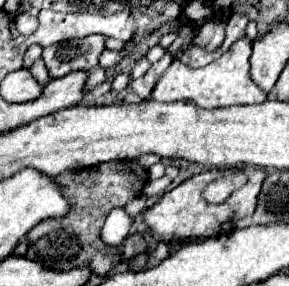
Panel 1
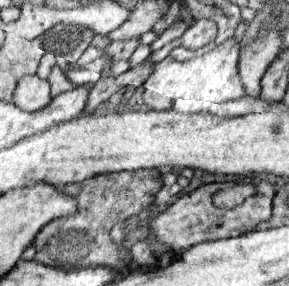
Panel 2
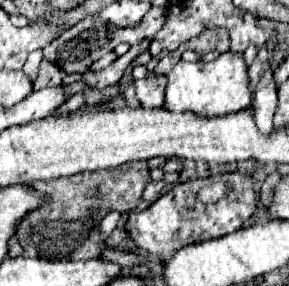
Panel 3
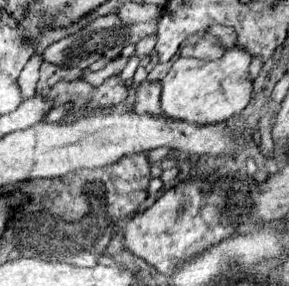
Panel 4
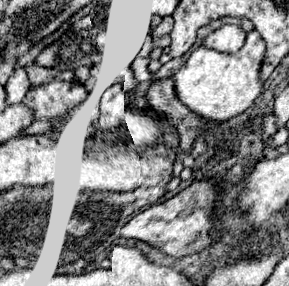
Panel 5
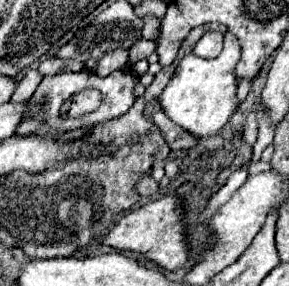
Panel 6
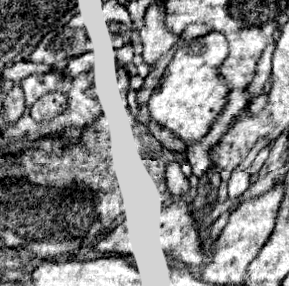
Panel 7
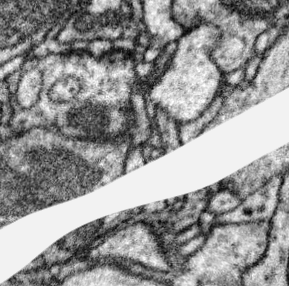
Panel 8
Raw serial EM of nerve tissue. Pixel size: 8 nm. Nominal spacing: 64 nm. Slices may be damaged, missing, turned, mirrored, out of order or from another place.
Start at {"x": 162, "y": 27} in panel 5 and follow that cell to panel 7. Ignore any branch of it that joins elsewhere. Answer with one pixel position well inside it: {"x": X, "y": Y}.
{"x": 137, "y": 8}

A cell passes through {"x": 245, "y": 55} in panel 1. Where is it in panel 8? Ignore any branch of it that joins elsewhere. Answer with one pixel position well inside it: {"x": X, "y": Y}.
{"x": 187, "y": 88}

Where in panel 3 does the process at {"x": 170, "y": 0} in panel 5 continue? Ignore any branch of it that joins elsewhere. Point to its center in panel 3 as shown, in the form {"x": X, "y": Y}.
{"x": 124, "y": 13}

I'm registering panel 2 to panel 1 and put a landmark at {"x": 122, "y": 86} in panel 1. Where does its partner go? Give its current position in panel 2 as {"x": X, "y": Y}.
{"x": 130, "y": 94}

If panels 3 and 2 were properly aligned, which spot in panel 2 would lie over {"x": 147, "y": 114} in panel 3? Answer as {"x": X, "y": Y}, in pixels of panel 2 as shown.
{"x": 157, "y": 122}

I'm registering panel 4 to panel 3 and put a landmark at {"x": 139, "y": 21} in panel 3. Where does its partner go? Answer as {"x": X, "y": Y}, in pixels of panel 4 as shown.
{"x": 142, "y": 24}

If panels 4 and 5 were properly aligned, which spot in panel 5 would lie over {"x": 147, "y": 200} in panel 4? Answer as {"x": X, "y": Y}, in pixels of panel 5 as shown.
{"x": 166, "y": 196}

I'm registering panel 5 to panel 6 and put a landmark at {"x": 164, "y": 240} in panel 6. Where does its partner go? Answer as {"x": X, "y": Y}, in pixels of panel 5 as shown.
{"x": 172, "y": 231}

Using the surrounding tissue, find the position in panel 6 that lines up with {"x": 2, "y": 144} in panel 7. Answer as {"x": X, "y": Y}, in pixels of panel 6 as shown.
{"x": 25, "y": 142}

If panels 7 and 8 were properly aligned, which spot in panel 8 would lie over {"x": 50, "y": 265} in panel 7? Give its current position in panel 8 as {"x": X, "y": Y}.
{"x": 55, "y": 277}

